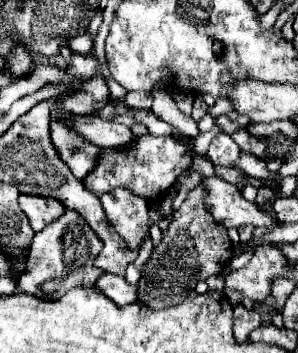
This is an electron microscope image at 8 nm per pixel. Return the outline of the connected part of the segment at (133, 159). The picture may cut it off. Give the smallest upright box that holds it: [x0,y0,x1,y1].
[84,136,196,200]

